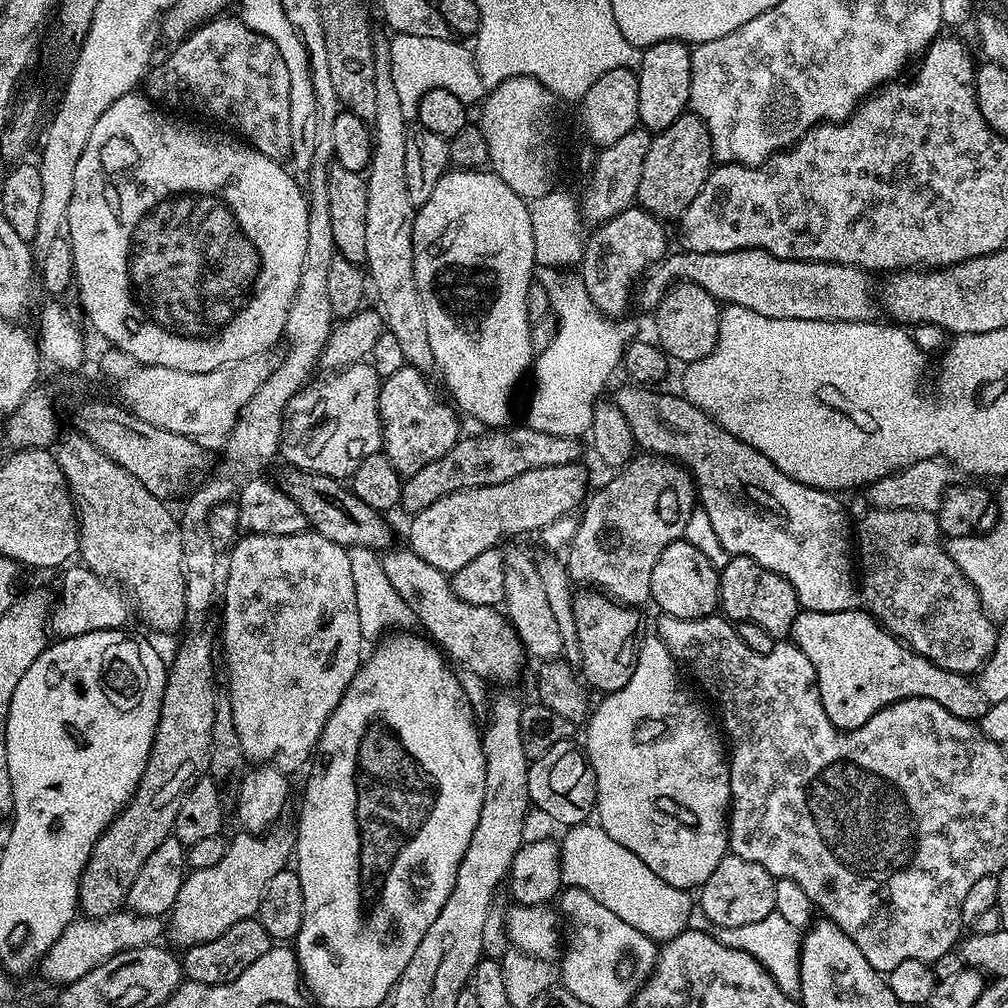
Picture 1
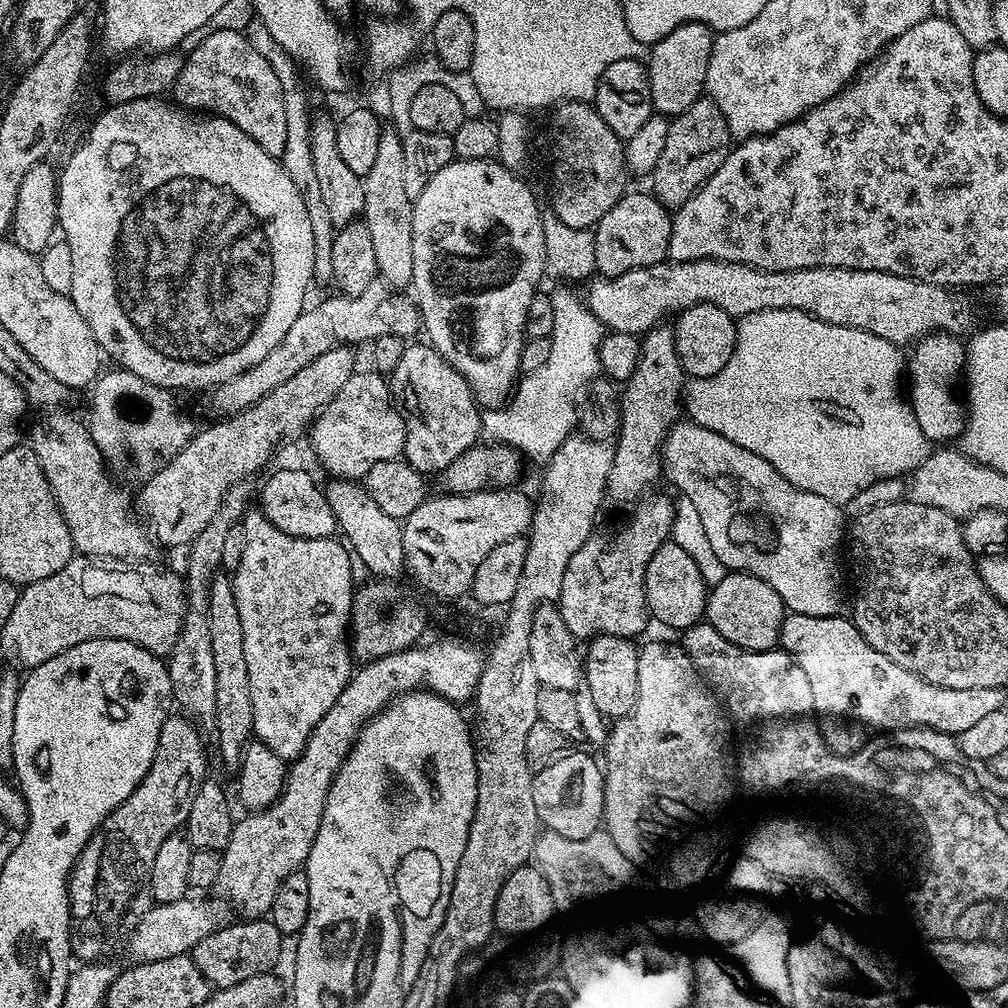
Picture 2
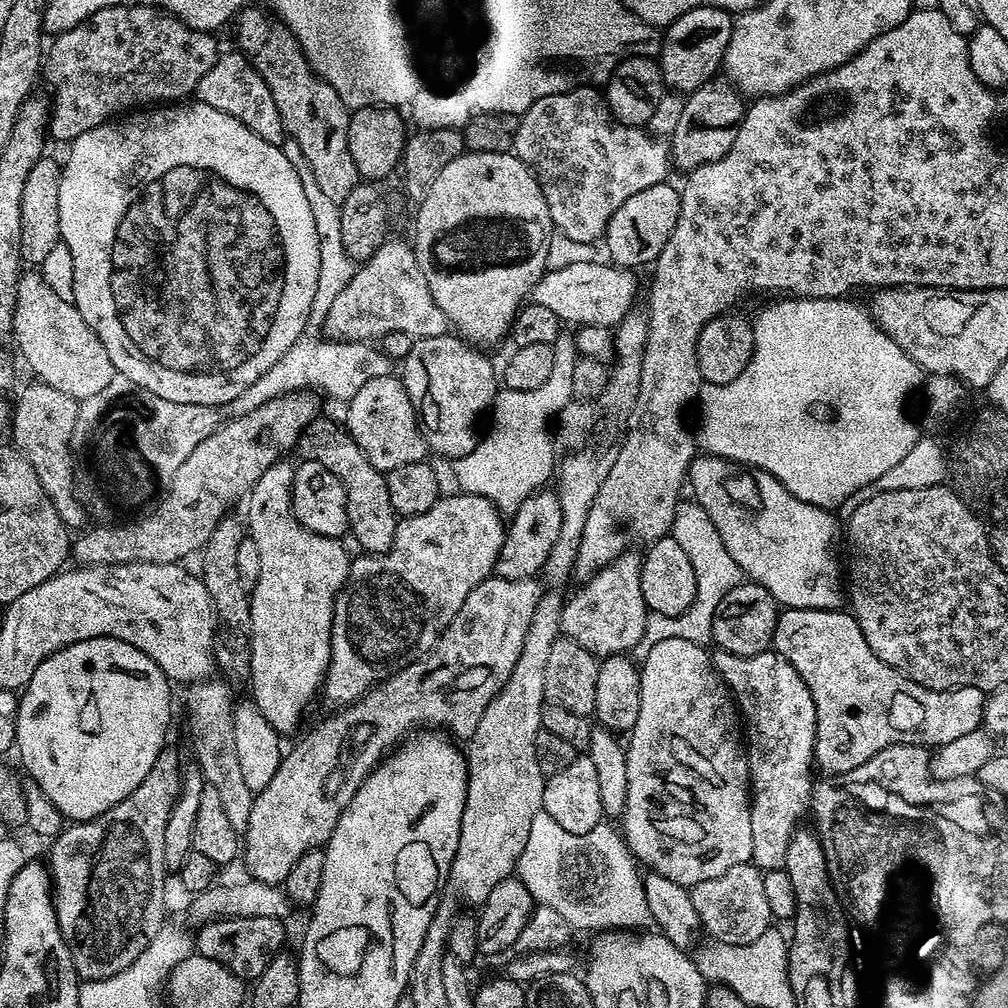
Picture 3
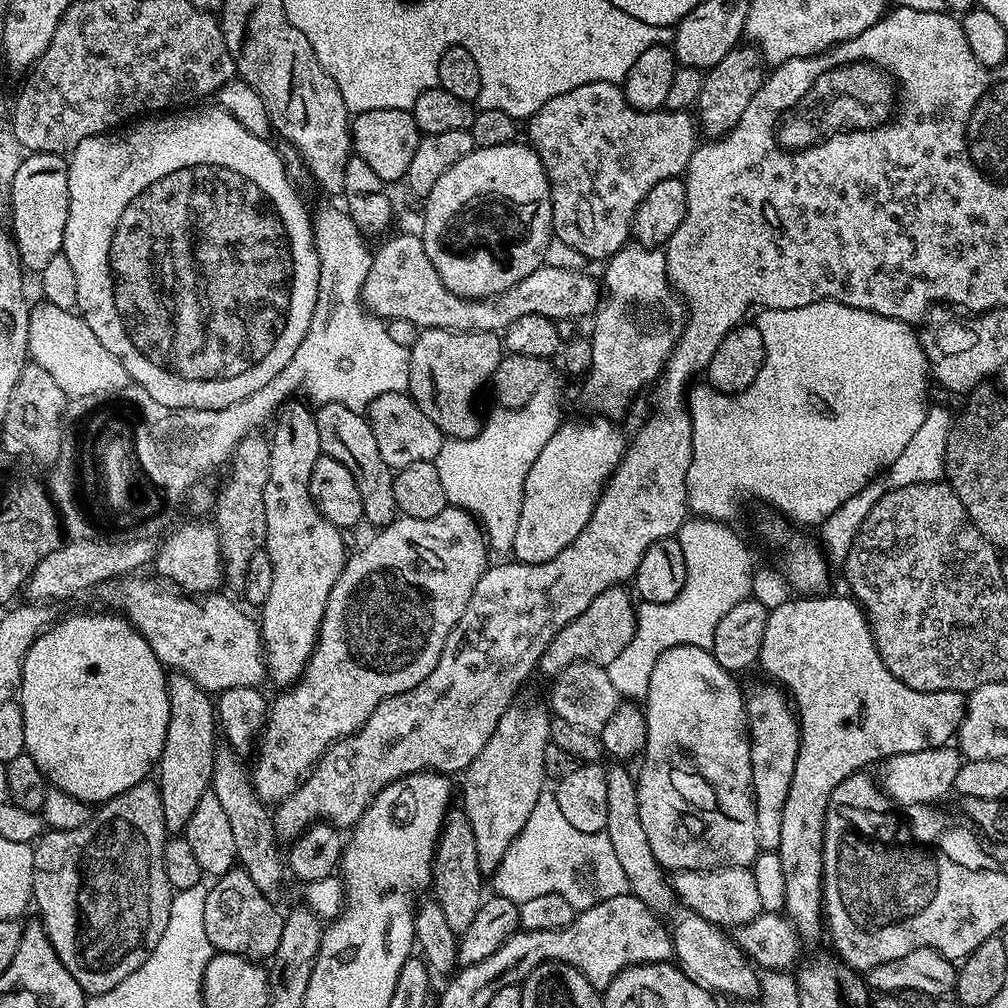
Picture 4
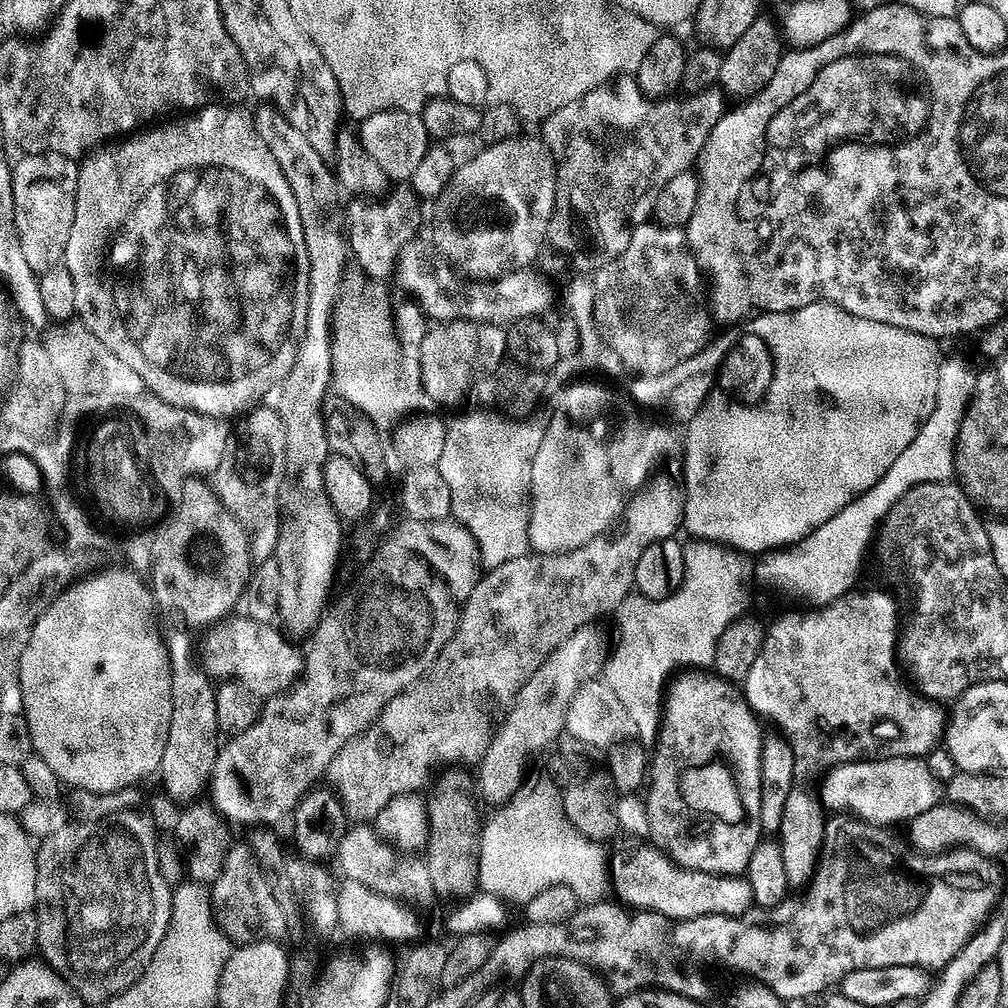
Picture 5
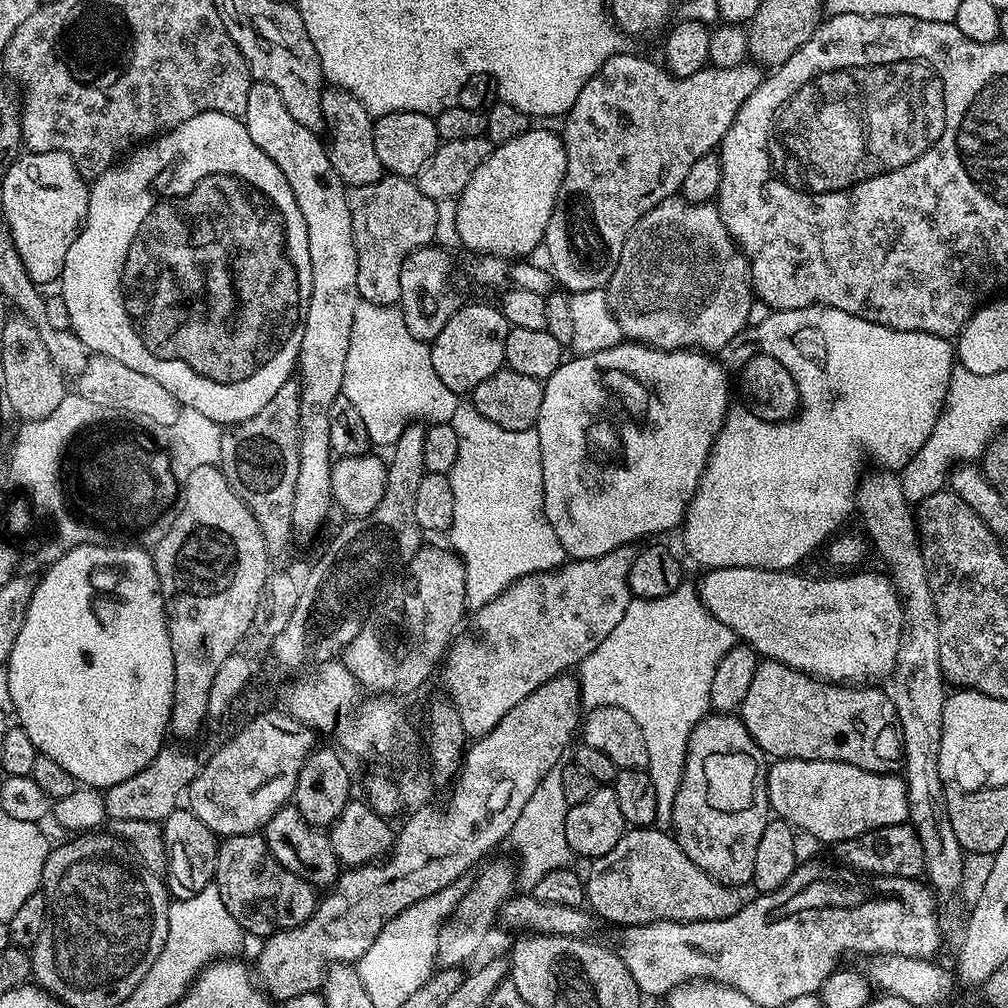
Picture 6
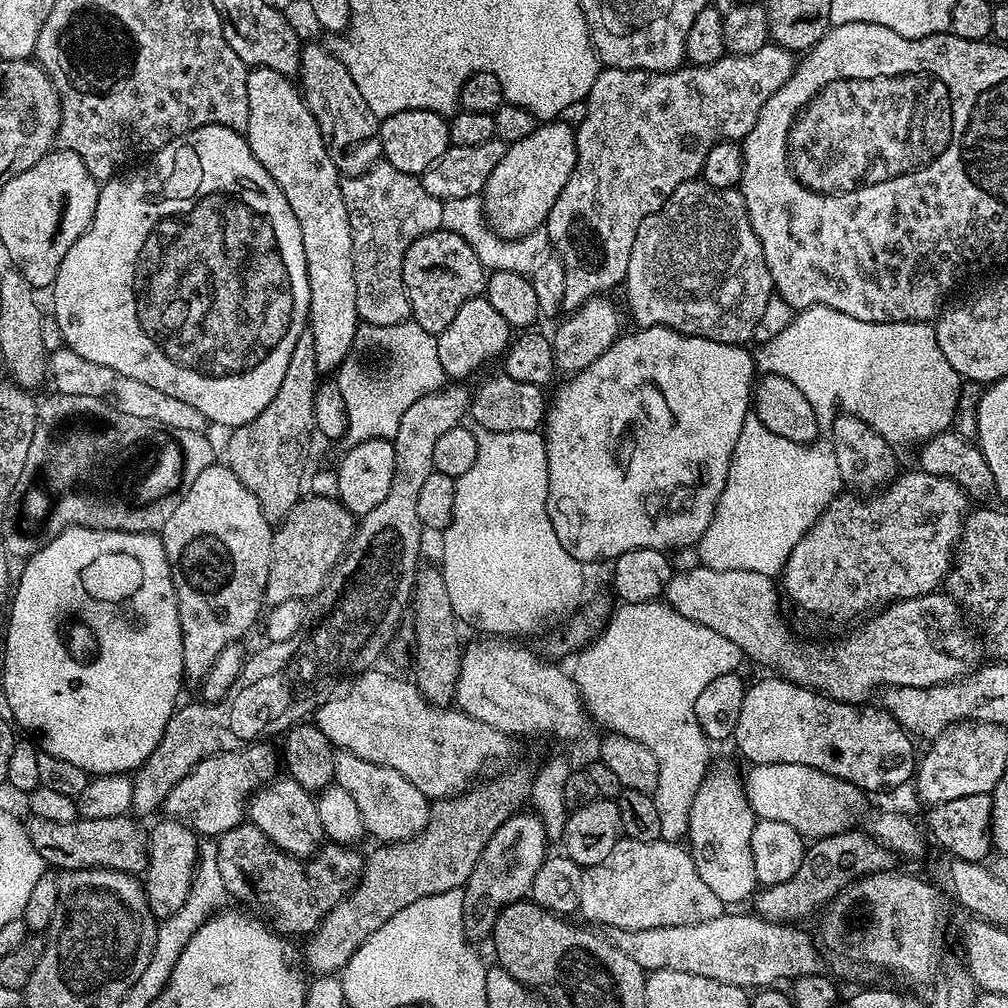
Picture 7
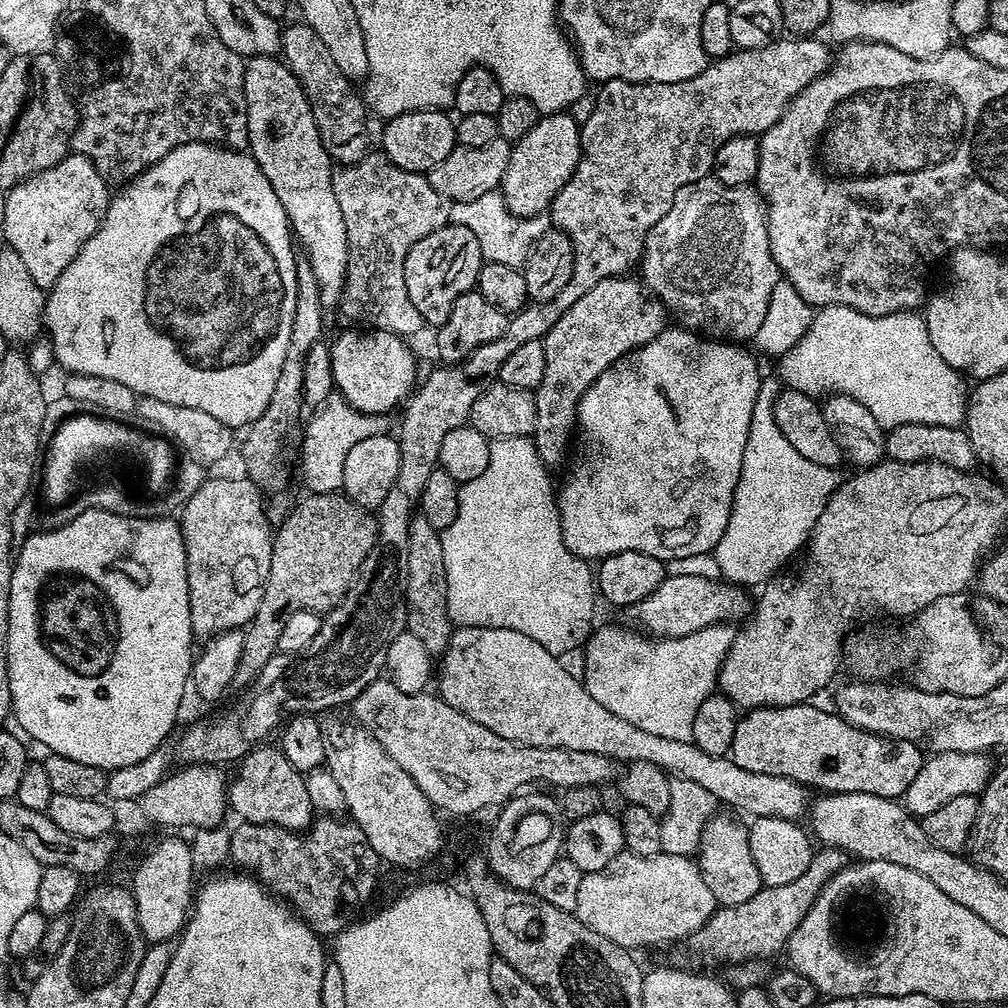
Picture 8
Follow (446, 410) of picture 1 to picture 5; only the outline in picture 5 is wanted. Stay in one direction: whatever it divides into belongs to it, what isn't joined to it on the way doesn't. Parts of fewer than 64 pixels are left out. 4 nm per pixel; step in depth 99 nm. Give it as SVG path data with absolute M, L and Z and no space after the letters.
M446 320L431 325L422 338L418 349L420 369L422 370L422 384L424 392L435 404L456 404L464 395L475 389L476 383L487 372L492 372L505 359L508 347L506 346L506 331L501 325L482 322L481 320Z

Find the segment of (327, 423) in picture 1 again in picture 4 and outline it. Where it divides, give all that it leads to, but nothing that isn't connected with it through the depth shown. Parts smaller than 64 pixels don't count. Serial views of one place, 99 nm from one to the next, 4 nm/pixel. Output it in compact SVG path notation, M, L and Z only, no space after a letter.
M391 392L374 398L366 409L366 419L378 442L382 458L393 470L405 468L414 462L435 461L438 450L442 450L446 439L438 426L434 426L434 422L422 414L411 395L403 392Z

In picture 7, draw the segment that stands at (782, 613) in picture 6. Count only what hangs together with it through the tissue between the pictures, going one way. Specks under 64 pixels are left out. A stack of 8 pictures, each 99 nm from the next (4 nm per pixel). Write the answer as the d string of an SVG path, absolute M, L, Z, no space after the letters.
M695 567L688 568L685 572L677 571L669 582L666 602L673 610L702 626L710 626L710 630L718 630L718 634L722 634L722 638L730 638L730 642L734 642L734 646L738 646L747 659L749 656L754 663L765 664L768 670L779 674L783 679L803 684L806 688L844 704L863 705L867 701L864 699L875 688L933 688L939 684L950 684L953 680L963 680L981 667L981 637L968 629L969 621L960 605L943 591L937 590L931 595L909 600L895 600L871 618L865 619L861 623L865 624L849 638L848 644L828 644L825 648L820 644L812 644L809 648L799 648L792 641L792 636L780 617L781 597L778 595L777 581L773 577L754 574L750 570Z

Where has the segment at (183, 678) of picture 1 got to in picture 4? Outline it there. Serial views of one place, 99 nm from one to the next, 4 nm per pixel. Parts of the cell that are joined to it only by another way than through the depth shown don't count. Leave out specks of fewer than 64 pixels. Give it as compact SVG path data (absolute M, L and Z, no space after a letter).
M147 779L141 784L135 784L133 788L121 793L120 796L101 803L93 811L86 826L78 826L78 830L66 830L65 832L48 830L35 841L34 878L32 879L34 908L40 911L39 923L43 924L46 934L50 938L50 946L56 951L62 966L66 966L66 970L74 978L74 982L78 982L78 986L86 994L97 996L106 990L114 990L114 986L118 986L118 982L122 982L122 978L130 978L130 974L134 974L134 970L138 970L138 966L142 966L142 962L146 962L150 950L154 950L154 946L158 946L158 938L162 938L162 930L166 930L166 918L170 918L170 902L174 895L174 889L168 885L166 870L162 870L165 839L166 829L160 789L151 779Z

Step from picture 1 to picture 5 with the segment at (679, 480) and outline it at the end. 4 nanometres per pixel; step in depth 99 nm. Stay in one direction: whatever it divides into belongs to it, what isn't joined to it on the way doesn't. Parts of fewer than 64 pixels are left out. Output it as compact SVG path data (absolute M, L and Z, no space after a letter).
M596 626L581 628L575 632L522 686L522 690L512 701L511 708L504 713L502 723L497 727L486 754L474 772L474 784L478 796L492 806L503 806L512 799L514 793L520 791L525 783L524 775L528 772L528 763L539 752L555 745L560 737L565 735L568 708L575 698L577 687L588 680L597 679L601 675L606 659L606 644L600 637Z

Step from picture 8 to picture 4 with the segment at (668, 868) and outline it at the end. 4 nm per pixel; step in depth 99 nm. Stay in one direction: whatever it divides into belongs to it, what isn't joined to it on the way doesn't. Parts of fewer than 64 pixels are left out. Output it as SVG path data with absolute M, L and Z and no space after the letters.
M751 867L677 871L670 881L679 903L687 911L697 912L702 918L719 925L724 930L740 928L746 922L759 916L762 911Z

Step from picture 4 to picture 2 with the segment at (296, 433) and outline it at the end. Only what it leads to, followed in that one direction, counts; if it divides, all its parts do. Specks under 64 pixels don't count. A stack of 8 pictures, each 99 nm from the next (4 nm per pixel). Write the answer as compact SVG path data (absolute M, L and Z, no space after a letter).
M259 510L245 512L242 527L242 562L238 562L230 579L238 602L238 616L242 618L242 647L246 650L250 702L254 706L252 732L255 739L270 746L278 758L291 762L302 754L314 726L318 726L326 710L338 702L338 694L342 694L354 671L350 647L354 560L339 539L319 540L282 534L282 530Z

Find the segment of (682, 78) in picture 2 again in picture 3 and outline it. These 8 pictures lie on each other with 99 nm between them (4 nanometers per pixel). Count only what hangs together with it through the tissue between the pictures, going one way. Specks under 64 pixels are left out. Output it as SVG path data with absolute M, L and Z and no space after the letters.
M704 4L701 8L686 10L686 14L663 29L658 63L664 83L671 91L681 94L693 92L721 71L726 46L730 46L733 19L733 13L724 8Z

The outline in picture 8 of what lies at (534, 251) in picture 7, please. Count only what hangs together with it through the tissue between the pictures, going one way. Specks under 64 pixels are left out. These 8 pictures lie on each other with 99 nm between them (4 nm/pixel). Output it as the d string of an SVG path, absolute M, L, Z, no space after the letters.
M499 191L482 194L474 198L473 202L451 203L448 209L449 223L466 226L474 233L478 240L479 249L485 263L499 262L515 268L523 267L533 242L542 234L551 231L551 217L546 214L533 217L519 217L514 215L506 206L503 193Z

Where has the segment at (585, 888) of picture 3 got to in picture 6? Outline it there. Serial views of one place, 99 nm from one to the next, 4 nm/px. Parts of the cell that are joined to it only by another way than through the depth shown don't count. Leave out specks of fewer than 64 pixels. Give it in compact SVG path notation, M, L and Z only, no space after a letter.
M560 768L548 771L546 778L538 782L538 790L530 794L530 802L522 806L522 814L518 822L514 822L511 843L516 843L524 851L524 864L528 868L536 868L540 872L549 872L569 867L573 863L574 853L566 842L566 814L569 805L562 794L562 778Z

